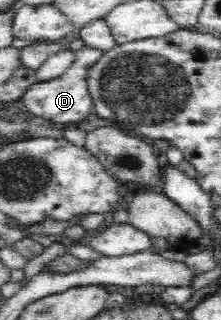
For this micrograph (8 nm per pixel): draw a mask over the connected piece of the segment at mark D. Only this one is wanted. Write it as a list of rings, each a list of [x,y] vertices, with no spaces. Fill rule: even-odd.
[[[83,46],[75,51],[75,58],[69,69],[61,74],[59,78],[53,79],[44,84],[31,85],[23,95],[25,107],[32,111],[39,118],[52,122],[53,126],[59,127],[70,123],[83,121],[93,107],[93,98],[89,96],[88,73],[92,65],[101,57],[102,51],[99,49]]]

